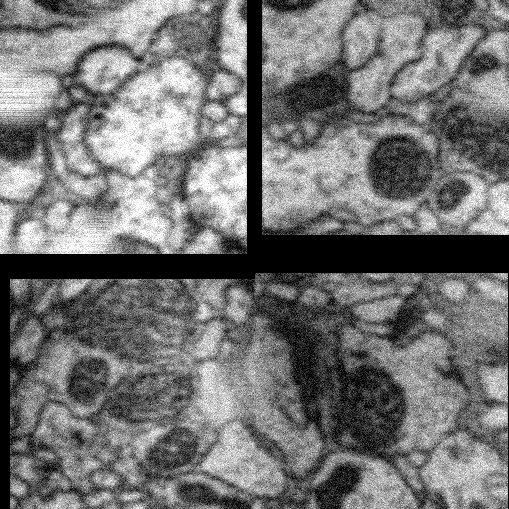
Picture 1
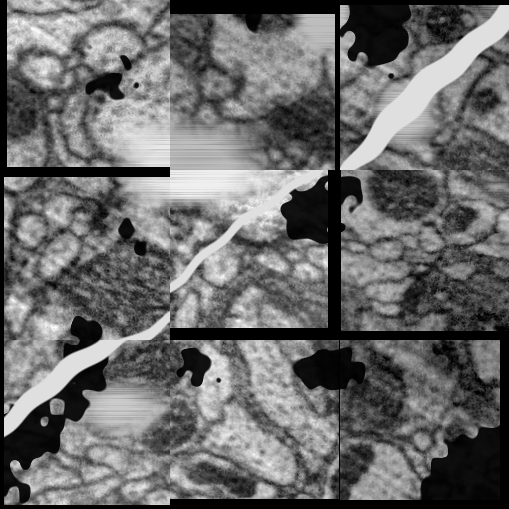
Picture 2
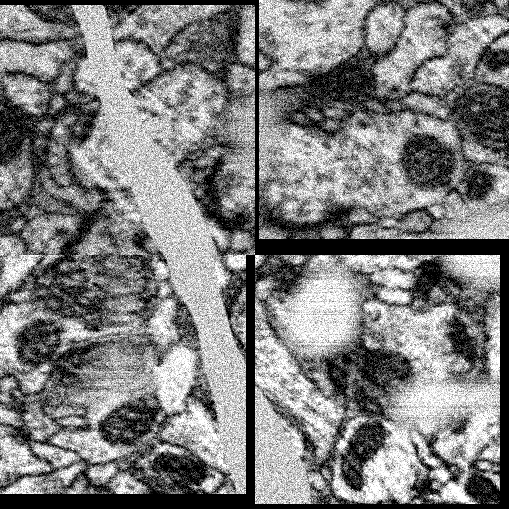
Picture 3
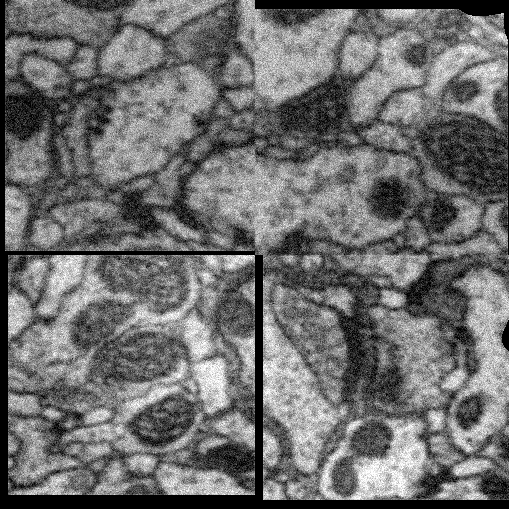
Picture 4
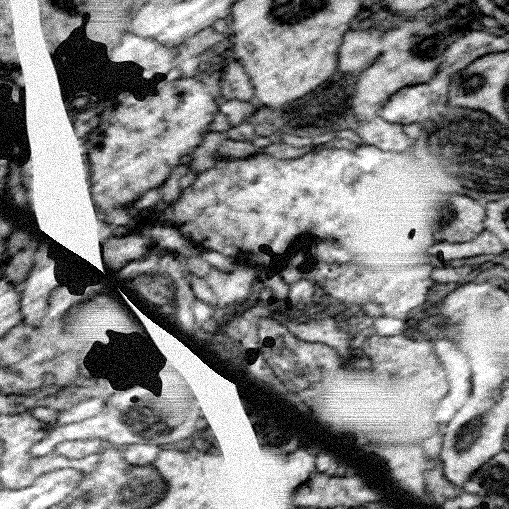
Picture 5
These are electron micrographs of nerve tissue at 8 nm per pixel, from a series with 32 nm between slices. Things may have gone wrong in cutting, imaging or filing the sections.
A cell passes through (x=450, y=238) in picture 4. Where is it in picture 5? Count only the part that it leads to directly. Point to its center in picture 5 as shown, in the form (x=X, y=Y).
(x=459, y=219)

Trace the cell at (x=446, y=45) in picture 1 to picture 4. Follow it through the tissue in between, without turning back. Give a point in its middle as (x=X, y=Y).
(x=408, y=108)

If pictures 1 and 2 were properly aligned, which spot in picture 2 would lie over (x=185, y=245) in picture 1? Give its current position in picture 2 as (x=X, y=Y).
(x=178, y=230)

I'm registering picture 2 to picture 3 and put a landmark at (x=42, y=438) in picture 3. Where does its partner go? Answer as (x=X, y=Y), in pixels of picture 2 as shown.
(x=75, y=450)

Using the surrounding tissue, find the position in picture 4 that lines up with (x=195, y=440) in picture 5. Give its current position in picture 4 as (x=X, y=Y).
(x=196, y=452)

